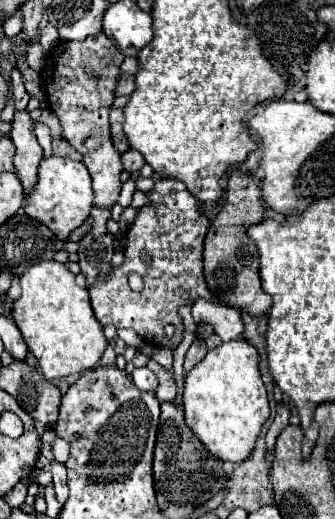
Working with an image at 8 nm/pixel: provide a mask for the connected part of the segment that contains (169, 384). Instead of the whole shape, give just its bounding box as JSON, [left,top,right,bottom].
[147,359,175,403]

